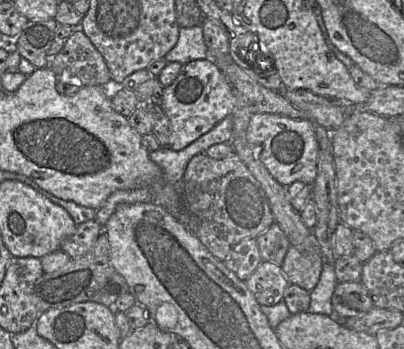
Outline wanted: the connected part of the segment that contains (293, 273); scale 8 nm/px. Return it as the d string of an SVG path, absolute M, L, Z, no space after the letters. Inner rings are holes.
M291 245L281 264L282 272L289 283L300 286L308 292L317 285L322 267L321 254L304 253Z

